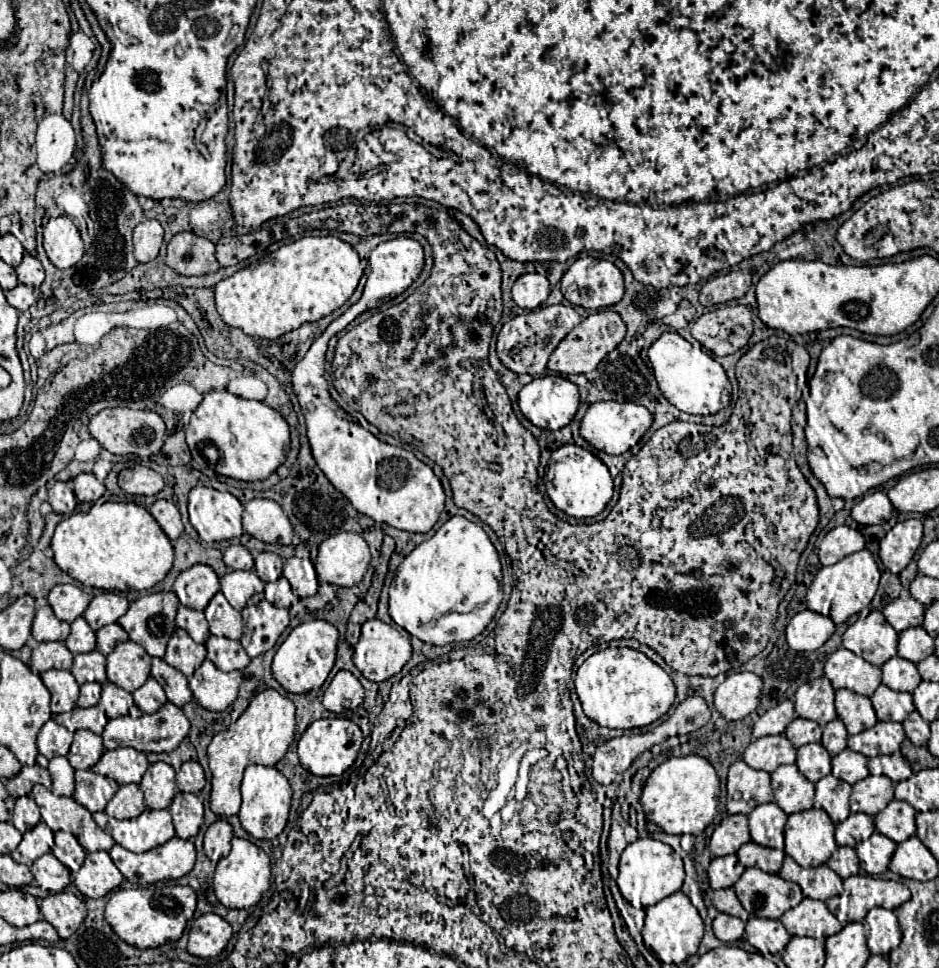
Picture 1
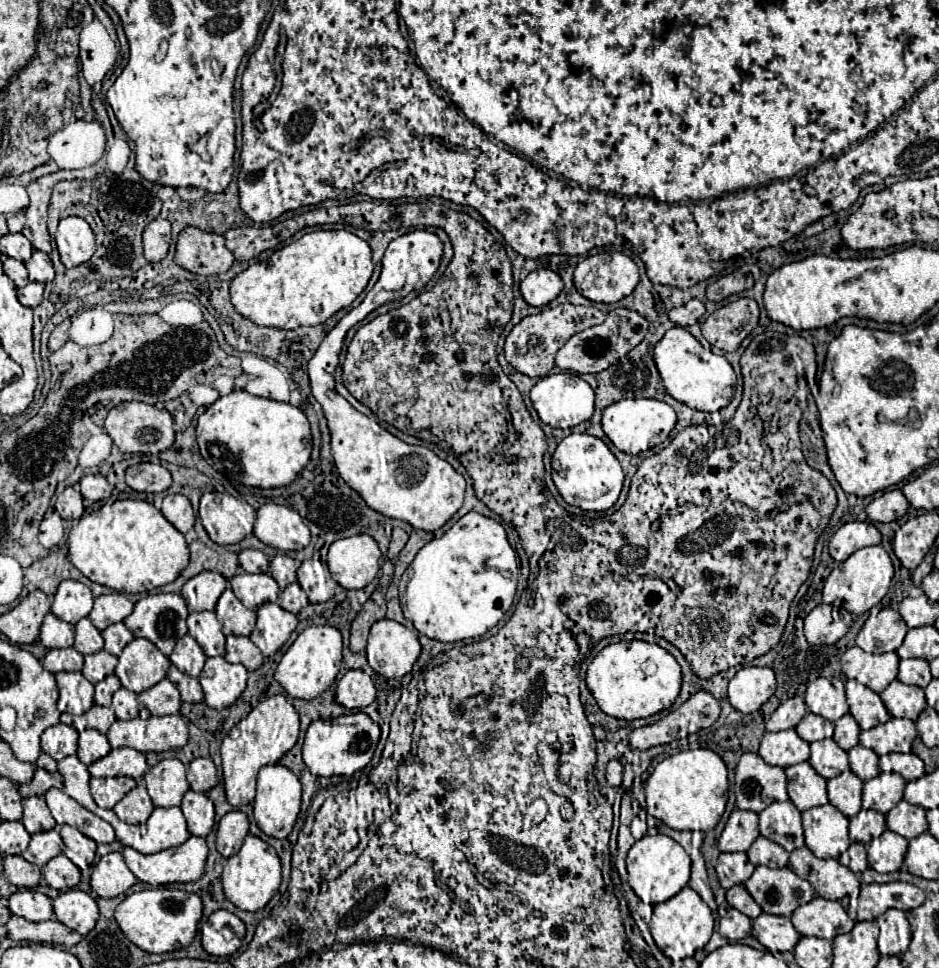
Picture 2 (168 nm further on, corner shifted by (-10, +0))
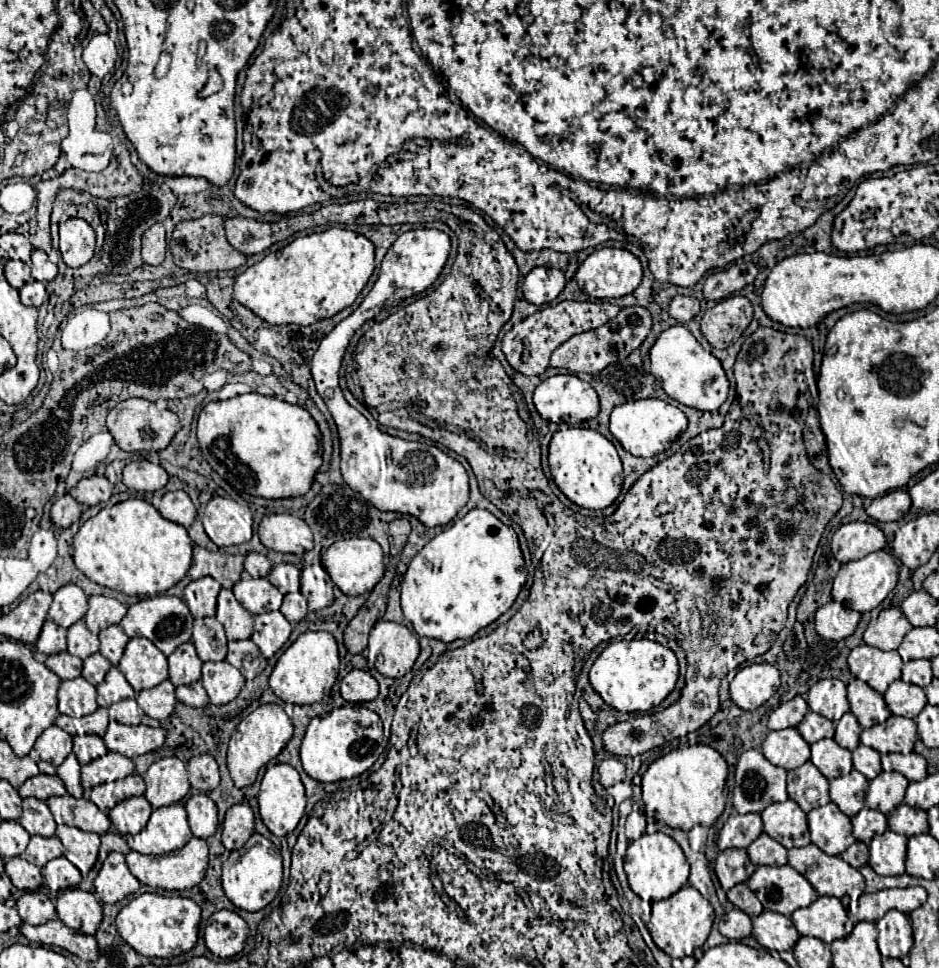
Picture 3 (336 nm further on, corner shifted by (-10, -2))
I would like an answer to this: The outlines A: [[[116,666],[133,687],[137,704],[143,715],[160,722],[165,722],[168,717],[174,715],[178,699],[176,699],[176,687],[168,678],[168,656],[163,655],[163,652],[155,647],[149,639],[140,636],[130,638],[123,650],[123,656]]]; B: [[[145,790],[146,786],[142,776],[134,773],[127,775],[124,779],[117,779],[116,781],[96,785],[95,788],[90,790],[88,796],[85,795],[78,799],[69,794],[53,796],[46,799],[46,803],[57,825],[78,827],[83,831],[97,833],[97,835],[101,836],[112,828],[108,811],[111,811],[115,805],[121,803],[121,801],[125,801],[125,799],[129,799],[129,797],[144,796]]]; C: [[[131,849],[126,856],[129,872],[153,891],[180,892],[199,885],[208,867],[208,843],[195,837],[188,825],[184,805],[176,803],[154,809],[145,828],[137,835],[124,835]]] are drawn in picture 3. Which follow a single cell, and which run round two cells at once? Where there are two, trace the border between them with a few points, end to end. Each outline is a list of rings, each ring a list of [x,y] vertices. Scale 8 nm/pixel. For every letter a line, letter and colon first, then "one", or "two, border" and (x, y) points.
A: two, border (167, 678), (149, 688), (143, 688), (136, 694)
B: two, border (88, 796), (97, 806), (107, 814)
C: two, border (194, 836), (181, 847), (165, 854), (145, 854), (131, 850)

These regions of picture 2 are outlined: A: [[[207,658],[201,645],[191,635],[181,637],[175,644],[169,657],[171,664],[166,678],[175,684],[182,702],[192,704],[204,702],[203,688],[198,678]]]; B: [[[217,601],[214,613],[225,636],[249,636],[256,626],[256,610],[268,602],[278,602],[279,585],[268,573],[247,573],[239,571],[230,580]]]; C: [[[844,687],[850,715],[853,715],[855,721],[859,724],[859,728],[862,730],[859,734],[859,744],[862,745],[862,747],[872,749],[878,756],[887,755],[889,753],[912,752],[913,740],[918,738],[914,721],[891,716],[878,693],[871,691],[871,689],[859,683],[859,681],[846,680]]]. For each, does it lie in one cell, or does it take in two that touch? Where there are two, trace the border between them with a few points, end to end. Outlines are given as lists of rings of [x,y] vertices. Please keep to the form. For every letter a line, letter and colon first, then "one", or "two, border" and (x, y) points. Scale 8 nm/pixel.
A: two, border (171, 664), (184, 672), (197, 678)
B: two, border (229, 585), (234, 596), (244, 606), (255, 610)
C: two, border (891, 718), (881, 724), (862, 730)

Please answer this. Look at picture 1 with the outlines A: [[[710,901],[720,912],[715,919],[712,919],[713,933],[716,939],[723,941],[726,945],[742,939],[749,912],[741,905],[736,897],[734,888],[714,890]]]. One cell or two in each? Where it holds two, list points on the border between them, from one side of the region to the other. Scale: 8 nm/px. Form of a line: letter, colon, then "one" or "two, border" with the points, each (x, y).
A: two, border (720, 912), (733, 914), (745, 922)

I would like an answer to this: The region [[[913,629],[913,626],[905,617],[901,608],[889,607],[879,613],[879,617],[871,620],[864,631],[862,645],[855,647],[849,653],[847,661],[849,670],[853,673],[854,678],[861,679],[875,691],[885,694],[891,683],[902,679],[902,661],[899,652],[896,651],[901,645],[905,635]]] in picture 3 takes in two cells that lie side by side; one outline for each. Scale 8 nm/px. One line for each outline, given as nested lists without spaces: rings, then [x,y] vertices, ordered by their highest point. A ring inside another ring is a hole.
[[[889,607],[883,609],[877,619],[869,622],[862,638],[865,644],[877,647],[881,651],[894,651],[899,648],[911,629],[913,626],[901,608]]]
[[[863,642],[851,650],[847,661],[854,678],[861,679],[882,694],[891,683],[902,679],[904,661],[896,650],[881,651]]]

